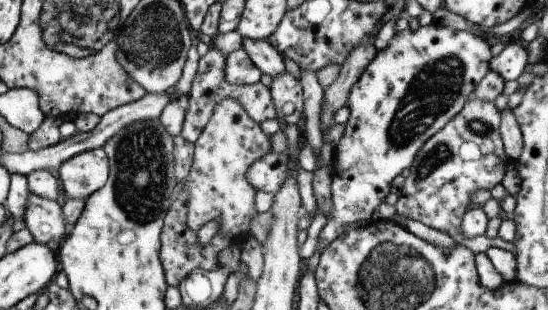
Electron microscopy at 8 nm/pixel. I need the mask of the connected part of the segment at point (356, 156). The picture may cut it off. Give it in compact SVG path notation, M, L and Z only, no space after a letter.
M431 23L427 26L418 26L415 31L409 28L396 32L393 37L388 41L388 45L384 49L377 51L370 63L362 70L362 73L357 77L357 80L352 84L346 96L345 105L349 109L348 119L344 122L344 130L340 139L333 145L333 159L330 163L331 173L331 199L332 211L330 216L326 219L325 225L322 227L318 235L317 248L325 248L333 239L336 239L343 233L342 226L347 223L354 223L355 221L364 221L370 219L372 211L384 202L384 197L389 192L390 181L400 175L402 169L406 169L415 159L416 152L419 151L424 141L426 141L433 133L436 133L441 127L444 127L450 119L452 119L465 104L465 101L470 99L472 91L476 84L486 75L489 70L488 62L492 58L490 54L490 46L480 37L473 35L466 30L451 30L448 27L437 26Z

